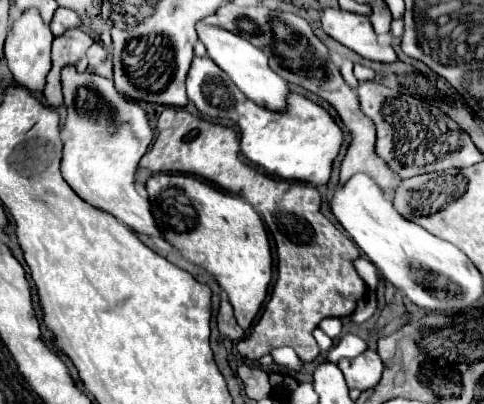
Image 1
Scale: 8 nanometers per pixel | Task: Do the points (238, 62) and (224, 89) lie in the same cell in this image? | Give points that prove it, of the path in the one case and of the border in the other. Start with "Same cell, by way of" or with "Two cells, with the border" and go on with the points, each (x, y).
Two cells, with the border (206, 57), (213, 60), (223, 72), (226, 72), (226, 75), (235, 83), (235, 86), (249, 100), (275, 111)

